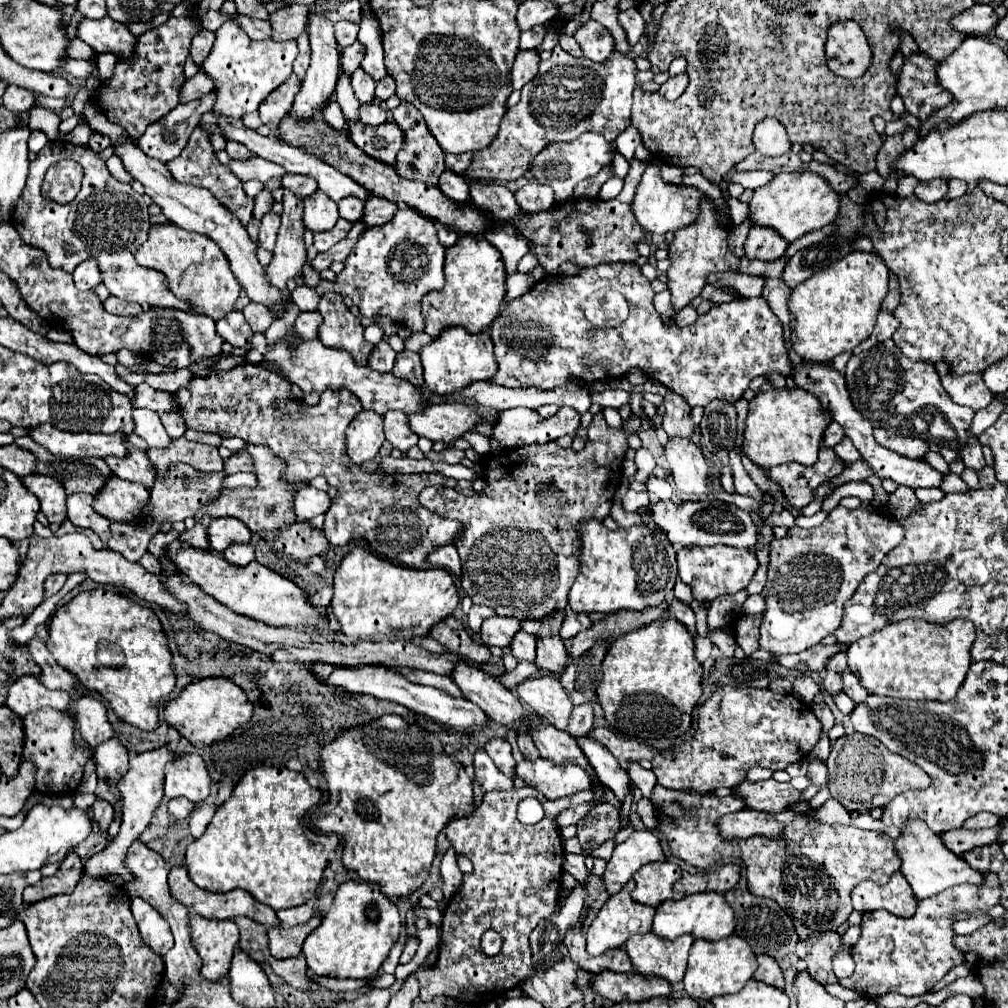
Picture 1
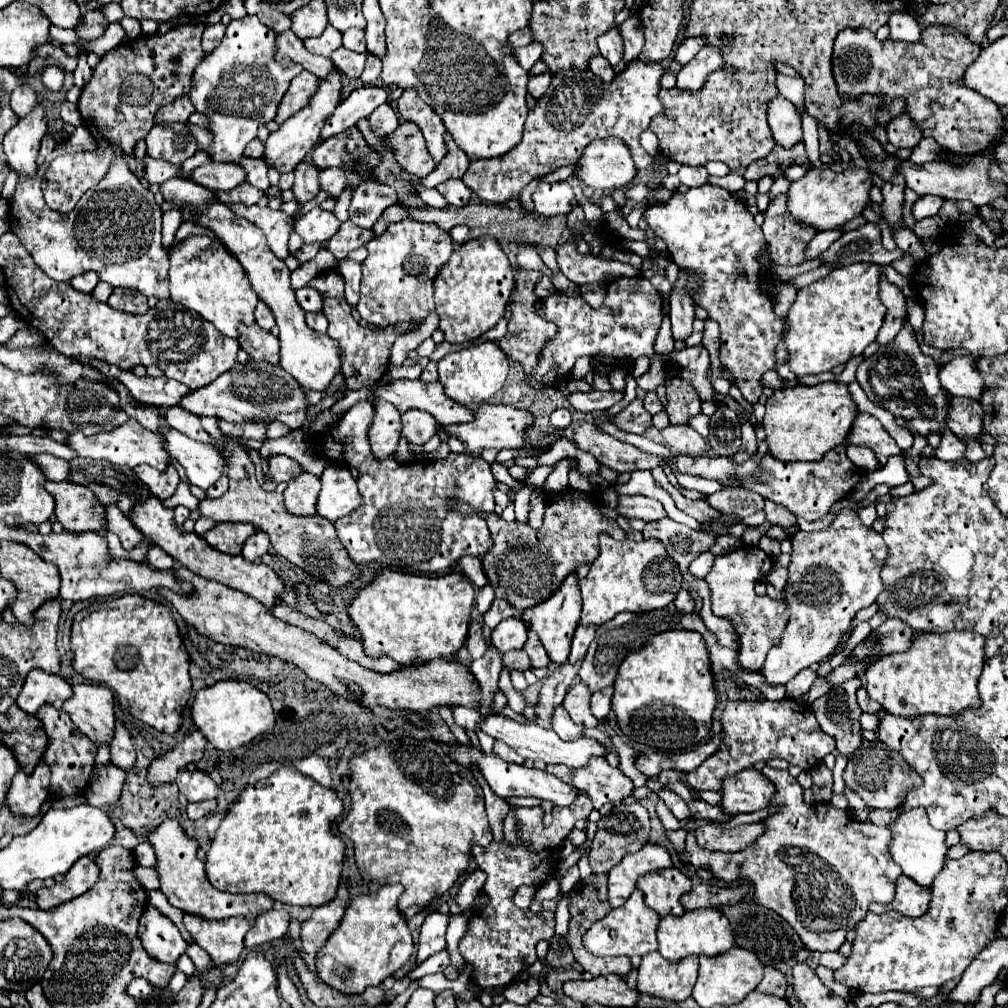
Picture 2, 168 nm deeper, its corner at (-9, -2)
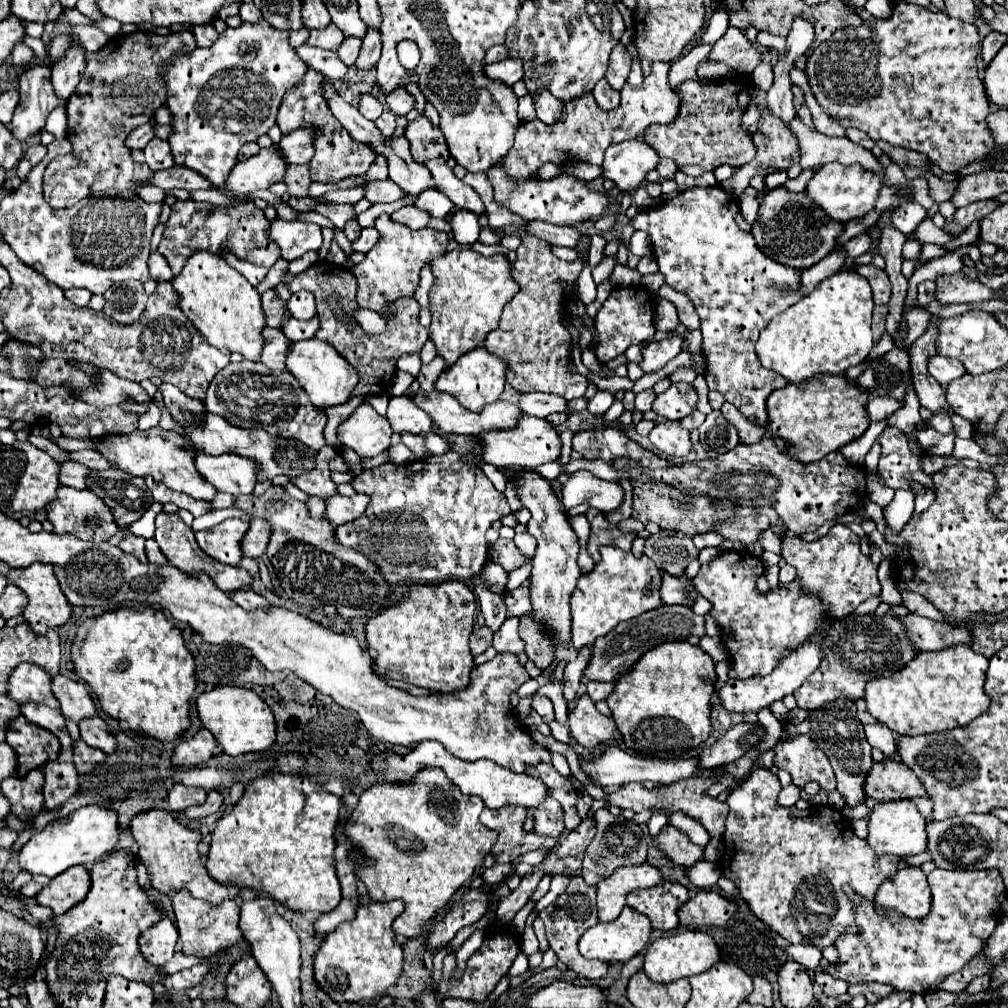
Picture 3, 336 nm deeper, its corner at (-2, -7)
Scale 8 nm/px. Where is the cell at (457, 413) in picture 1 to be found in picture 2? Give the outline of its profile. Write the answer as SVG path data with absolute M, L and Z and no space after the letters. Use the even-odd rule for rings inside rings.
M482 404L478 408L474 408L476 420L470 424L454 424L454 426L446 426L446 432L450 436L456 436L458 440L462 440L466 444L468 452L476 452L476 450L484 450L484 448L496 448L496 450L512 450L512 448L524 448L526 446L526 430L534 424L534 414L526 412L526 410L518 410L512 406L492 406L492 404Z

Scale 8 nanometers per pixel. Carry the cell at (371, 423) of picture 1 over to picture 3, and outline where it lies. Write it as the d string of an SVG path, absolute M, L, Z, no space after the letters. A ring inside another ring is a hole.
M361 403L337 429L339 441L359 453L359 457L381 455L389 447L391 435L387 417L379 415L369 403Z

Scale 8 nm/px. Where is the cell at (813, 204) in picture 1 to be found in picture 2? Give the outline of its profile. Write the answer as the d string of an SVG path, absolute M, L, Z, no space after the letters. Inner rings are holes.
M814 168L808 170L800 180L792 182L788 190L788 210L800 222L806 222L818 230L832 230L862 214L870 202L870 186L872 176L866 168L848 168L842 172L834 172L830 168Z

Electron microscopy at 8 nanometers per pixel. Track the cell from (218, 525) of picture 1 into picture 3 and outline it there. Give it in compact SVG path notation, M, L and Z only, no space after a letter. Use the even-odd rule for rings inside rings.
M227 519L211 529L195 533L199 547L213 559L225 565L239 565L243 553L239 547L239 539L245 535L249 521L243 519Z

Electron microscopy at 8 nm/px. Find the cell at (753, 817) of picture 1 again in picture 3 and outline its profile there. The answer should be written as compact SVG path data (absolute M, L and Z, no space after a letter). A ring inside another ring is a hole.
M671 825L663 827L663 831L655 837L655 841L671 861L683 867L691 867L693 863L701 861L705 853L705 847L695 847L695 843L691 843L687 835L683 835Z

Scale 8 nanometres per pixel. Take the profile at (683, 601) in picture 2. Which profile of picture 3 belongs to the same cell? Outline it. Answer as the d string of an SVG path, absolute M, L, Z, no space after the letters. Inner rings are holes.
M663 575L663 587L661 587L661 599L663 603L671 603L671 605L687 605L691 607L695 601L695 589L683 581L681 577L671 577L671 575Z

